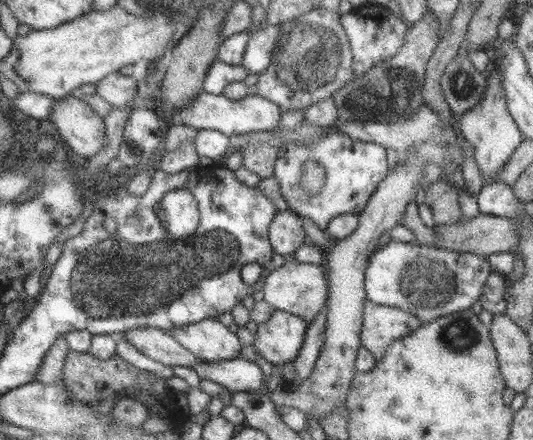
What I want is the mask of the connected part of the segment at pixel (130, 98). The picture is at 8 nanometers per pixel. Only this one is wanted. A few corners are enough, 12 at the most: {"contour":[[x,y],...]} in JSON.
{"contour":[[115,72],[96,84],[112,107],[134,102],[134,77]]}

